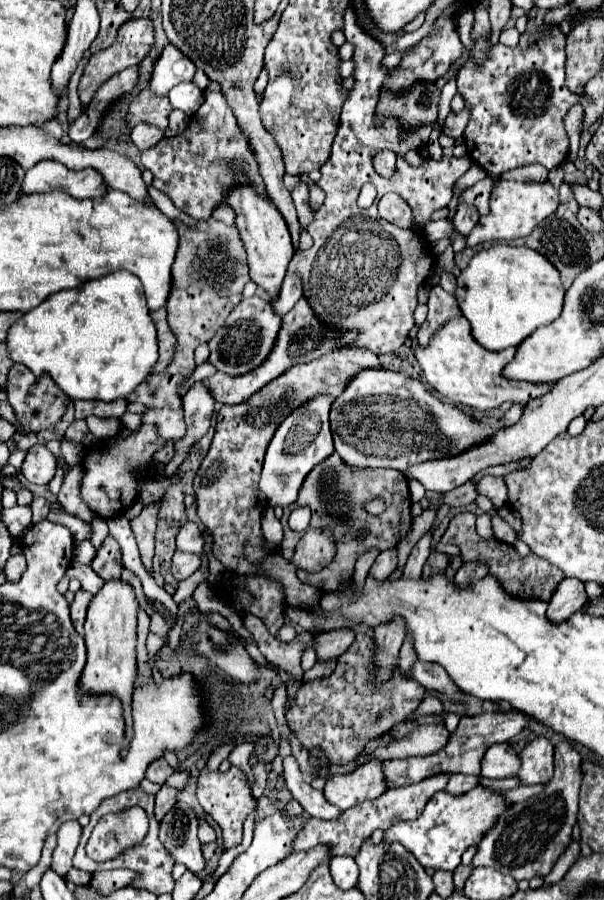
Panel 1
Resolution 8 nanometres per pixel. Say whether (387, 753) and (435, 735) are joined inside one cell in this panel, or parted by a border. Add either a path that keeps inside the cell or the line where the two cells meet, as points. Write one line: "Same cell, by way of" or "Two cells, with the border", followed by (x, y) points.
Same cell, by way of (411, 748)

